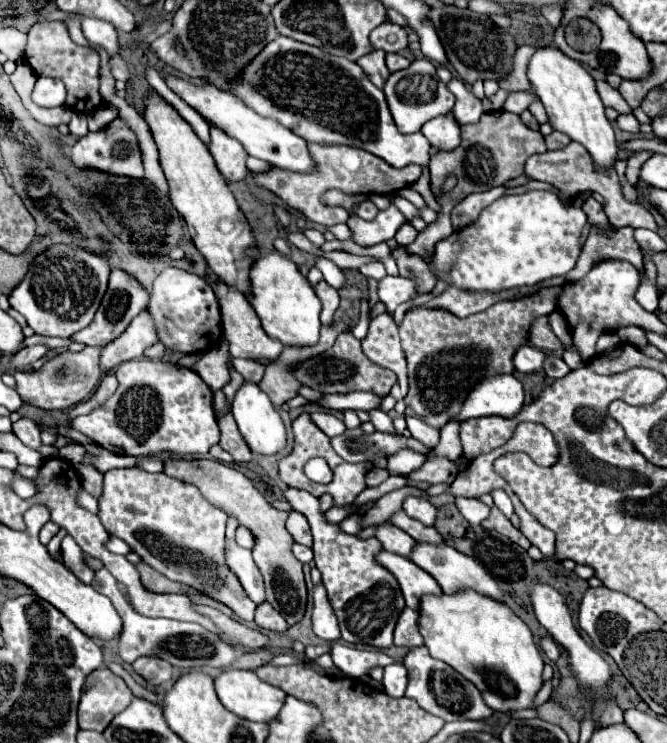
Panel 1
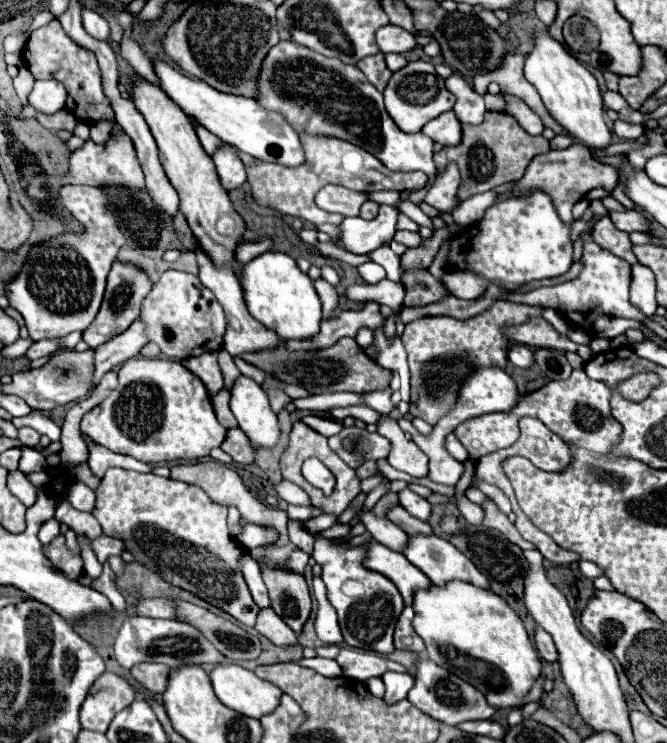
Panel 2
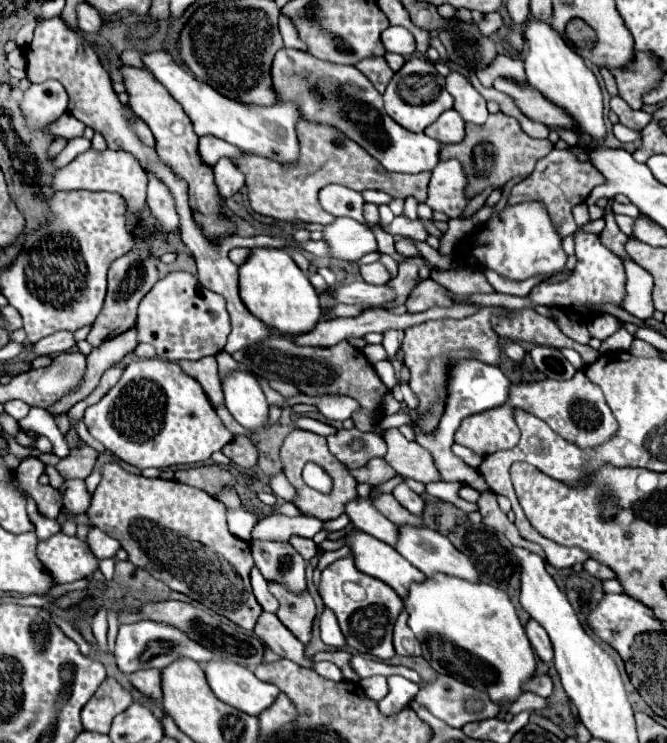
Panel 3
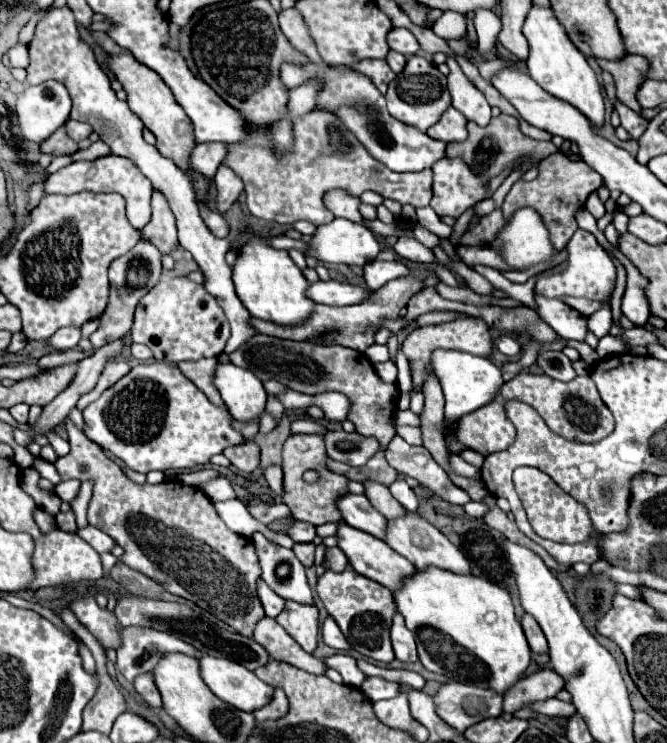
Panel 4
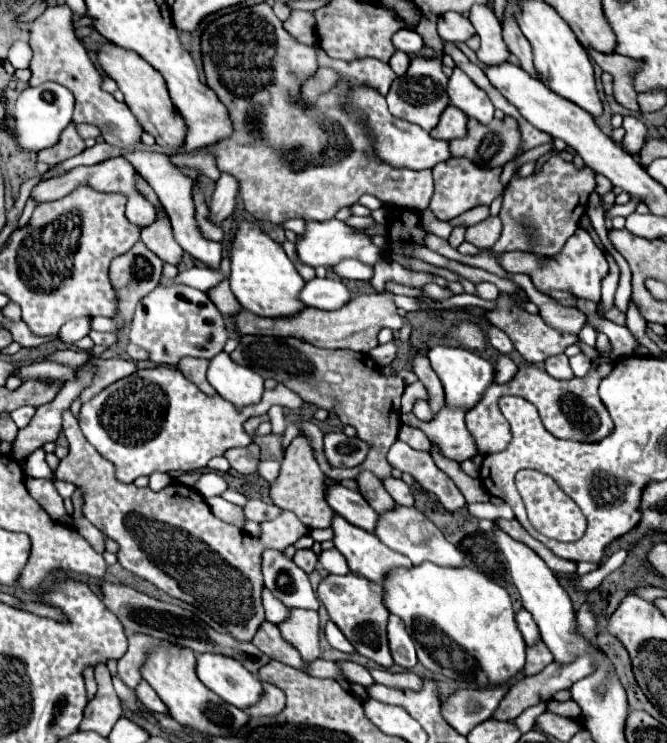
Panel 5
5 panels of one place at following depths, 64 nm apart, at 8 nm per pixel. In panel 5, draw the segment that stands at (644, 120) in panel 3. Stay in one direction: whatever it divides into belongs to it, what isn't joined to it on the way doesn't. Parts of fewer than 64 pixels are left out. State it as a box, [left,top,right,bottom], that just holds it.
[620,116,646,156]

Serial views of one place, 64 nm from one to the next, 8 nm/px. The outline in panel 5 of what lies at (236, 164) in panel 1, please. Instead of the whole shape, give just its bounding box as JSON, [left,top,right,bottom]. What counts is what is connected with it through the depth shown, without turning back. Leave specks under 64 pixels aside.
[208,174,238,224]

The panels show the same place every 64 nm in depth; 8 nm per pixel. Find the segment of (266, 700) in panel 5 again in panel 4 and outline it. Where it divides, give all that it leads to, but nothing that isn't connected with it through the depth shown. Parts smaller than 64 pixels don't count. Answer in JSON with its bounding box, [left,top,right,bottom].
[254,688,288,720]

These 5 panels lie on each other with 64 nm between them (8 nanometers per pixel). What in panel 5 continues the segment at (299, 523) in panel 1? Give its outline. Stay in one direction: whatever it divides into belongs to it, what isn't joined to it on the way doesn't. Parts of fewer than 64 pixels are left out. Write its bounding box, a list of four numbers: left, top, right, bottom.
[294,550,318,574]

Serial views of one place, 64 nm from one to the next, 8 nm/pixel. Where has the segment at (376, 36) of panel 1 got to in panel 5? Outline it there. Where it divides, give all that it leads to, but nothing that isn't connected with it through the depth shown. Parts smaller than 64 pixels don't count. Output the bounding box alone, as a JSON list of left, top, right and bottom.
[392,30,424,56]

